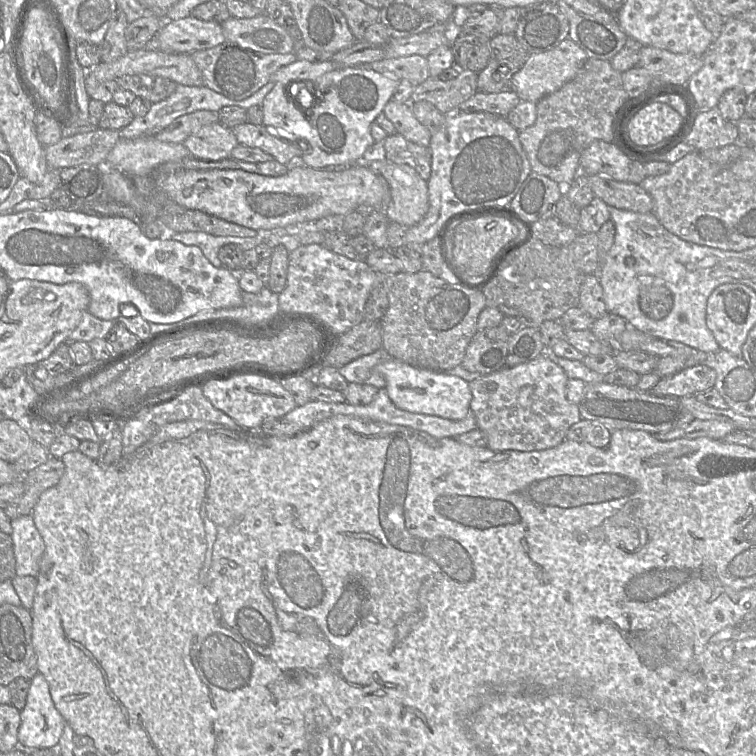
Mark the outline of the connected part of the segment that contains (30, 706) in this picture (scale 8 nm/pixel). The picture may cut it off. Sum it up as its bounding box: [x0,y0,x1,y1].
[19,673,65,750]

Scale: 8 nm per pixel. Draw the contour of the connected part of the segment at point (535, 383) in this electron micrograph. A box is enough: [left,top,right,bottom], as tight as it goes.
[470,351,582,452]

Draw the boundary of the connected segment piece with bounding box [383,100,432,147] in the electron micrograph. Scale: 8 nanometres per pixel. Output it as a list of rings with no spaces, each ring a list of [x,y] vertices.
[[[390,100],[385,105],[383,113],[405,139],[424,147],[430,144],[432,134],[414,116],[410,103]]]

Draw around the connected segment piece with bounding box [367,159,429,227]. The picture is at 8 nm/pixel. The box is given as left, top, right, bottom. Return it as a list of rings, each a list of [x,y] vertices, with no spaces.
[[[386,159],[367,167],[377,171],[389,185],[385,214],[390,222],[411,227],[425,217],[429,209],[428,182],[415,169]]]

